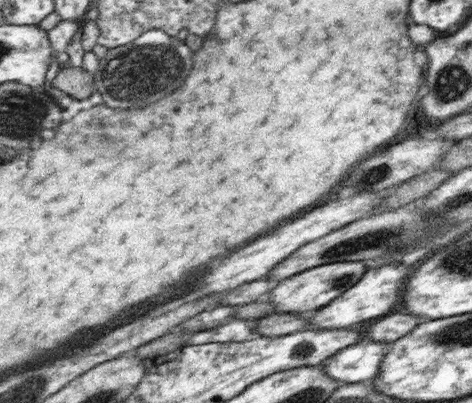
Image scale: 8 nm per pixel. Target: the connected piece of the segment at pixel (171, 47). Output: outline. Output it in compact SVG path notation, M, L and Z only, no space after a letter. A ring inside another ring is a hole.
M151 29L131 44L108 49L100 61L95 84L103 94L103 102L111 108L135 108L157 102L181 88L193 70L193 50L185 44L183 37Z

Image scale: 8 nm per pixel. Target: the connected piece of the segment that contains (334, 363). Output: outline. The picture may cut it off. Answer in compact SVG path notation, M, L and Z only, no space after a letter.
M369 341L345 347L337 355L325 360L323 369L341 383L371 381L379 372L381 358L389 352L389 343Z

